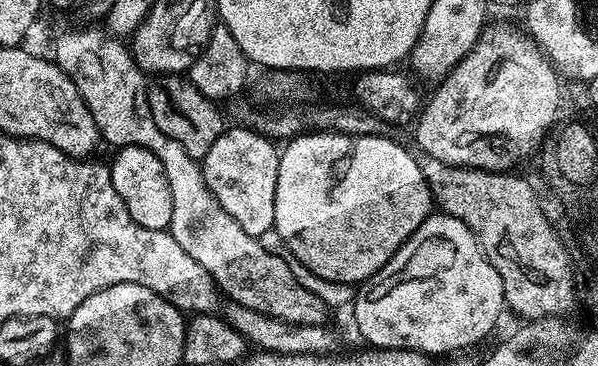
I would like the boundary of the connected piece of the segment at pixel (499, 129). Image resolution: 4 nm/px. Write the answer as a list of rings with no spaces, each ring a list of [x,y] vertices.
[[[487,25],[481,35],[476,40],[474,47],[466,53],[459,62],[454,65],[452,72],[433,87],[434,95],[430,99],[425,99],[420,113],[417,115],[416,123],[418,127],[414,130],[414,138],[418,141],[418,150],[424,154],[436,156],[436,160],[444,160],[453,166],[469,166],[472,170],[496,170],[499,172],[509,171],[517,164],[521,158],[526,158],[542,142],[542,137],[550,130],[550,125],[558,118],[558,105],[564,102],[564,90],[558,87],[559,71],[555,69],[549,58],[542,53],[538,43],[525,29],[517,30],[514,26],[493,26]]]

